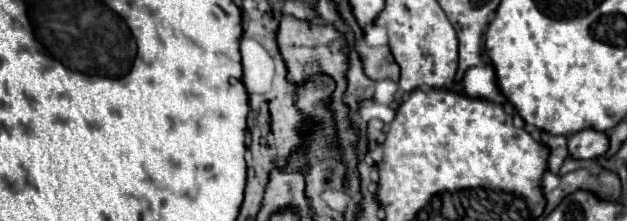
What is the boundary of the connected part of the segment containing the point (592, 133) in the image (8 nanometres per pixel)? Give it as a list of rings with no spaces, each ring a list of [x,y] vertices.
[[[580,130],[568,138],[568,152],[576,160],[596,160],[608,150],[608,136],[596,130]]]

